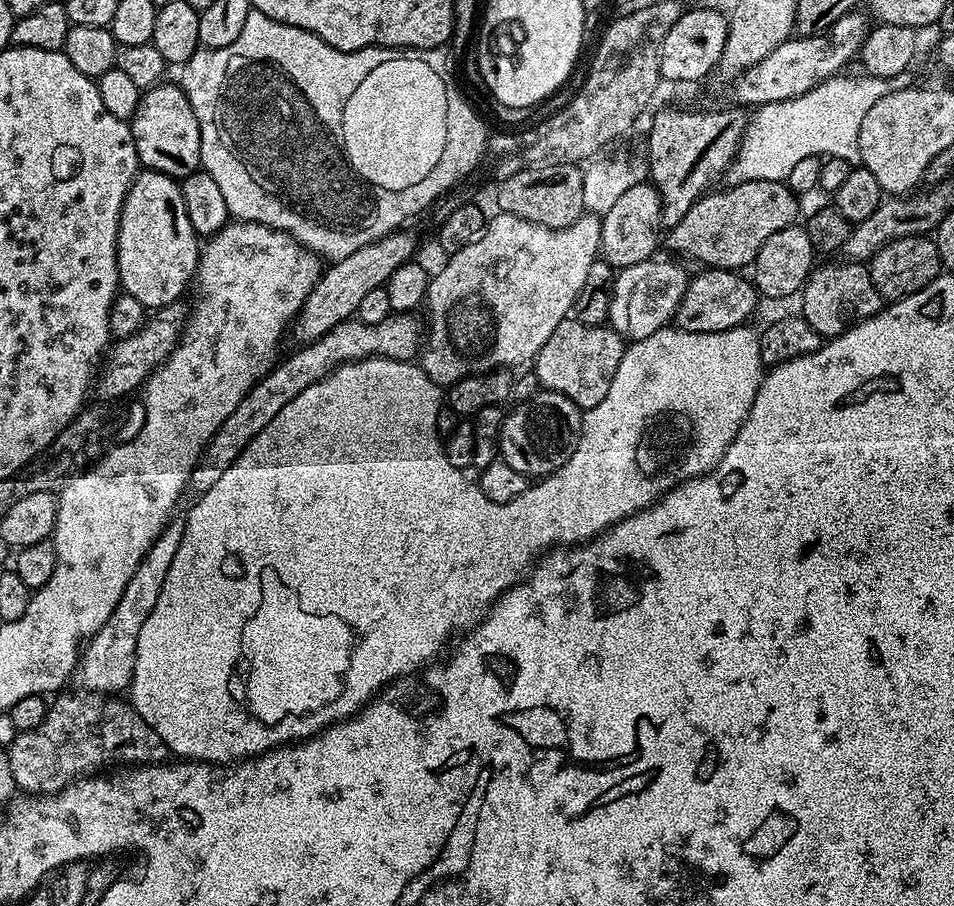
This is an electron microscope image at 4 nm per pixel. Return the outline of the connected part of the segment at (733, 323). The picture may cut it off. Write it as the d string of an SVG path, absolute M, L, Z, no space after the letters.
M705 267L700 271L704 272L698 273L697 276L693 275L689 279L688 289L674 317L675 327L682 332L721 332L722 330L730 330L731 328L747 325L751 321L748 319L756 312L758 293L755 283L749 277L747 280L744 274L730 268Z

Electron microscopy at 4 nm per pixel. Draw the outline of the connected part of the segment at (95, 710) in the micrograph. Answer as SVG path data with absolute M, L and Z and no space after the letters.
M96 694L64 695L57 695L51 701L46 718L37 728L17 732L7 745L17 789L28 794L55 794L67 784L103 769L100 767L111 760L121 760L124 766L143 766L169 759L162 738L154 734L127 699L101 698Z

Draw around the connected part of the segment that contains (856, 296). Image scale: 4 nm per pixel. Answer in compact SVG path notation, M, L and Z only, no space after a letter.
M843 263L824 264L821 268L820 265L813 267L799 297L799 311L804 320L810 322L810 326L814 326L814 330L818 330L822 338L841 336L852 325L878 314L886 304L863 263Z

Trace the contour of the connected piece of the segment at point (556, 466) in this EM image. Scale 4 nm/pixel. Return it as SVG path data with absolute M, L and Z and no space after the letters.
M539 390L528 400L519 401L512 407L516 408L507 409L500 427L499 459L509 464L515 472L521 472L529 478L543 478L559 472L560 467L576 453L576 447L580 441L581 409L577 408L574 402L570 402L570 398L547 390Z

